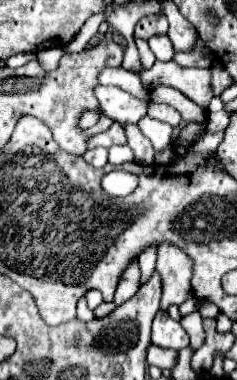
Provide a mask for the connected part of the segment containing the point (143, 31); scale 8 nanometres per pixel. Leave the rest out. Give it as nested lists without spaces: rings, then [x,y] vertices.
[[[143,16],[143,20],[139,20],[139,24],[135,26],[135,38],[151,38],[155,34],[167,34],[169,22],[165,16]]]

